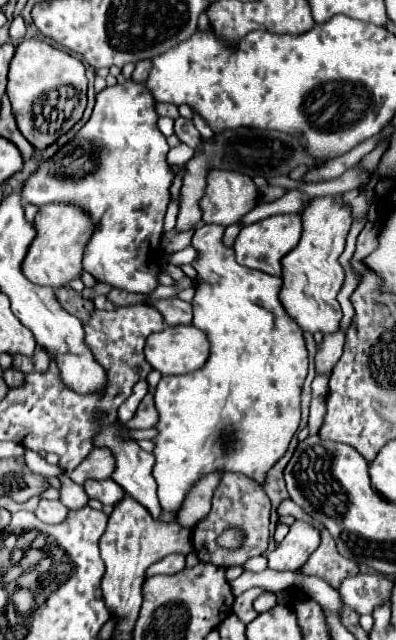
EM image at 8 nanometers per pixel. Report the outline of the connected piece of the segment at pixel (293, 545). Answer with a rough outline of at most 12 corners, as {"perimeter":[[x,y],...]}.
{"perimeter":[[295,520],[267,554],[269,568],[299,570],[317,550],[321,534]]}

